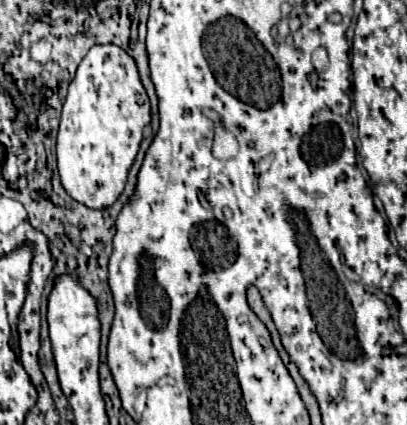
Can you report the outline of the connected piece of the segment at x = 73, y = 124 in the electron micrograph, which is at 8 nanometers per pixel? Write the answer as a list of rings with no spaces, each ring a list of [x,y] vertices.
[[[92,46],[90,52],[80,62],[74,80],[68,86],[68,96],[62,108],[60,132],[58,132],[58,172],[64,190],[88,208],[108,208],[112,206],[126,186],[128,170],[138,154],[144,126],[150,124],[150,102],[146,90],[140,82],[138,68],[134,60],[118,46]]]

